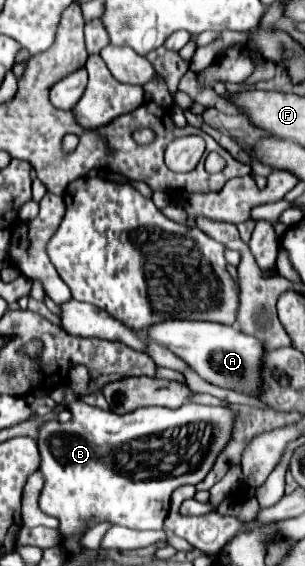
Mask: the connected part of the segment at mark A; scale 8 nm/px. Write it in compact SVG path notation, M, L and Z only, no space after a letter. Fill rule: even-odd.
M164 320L144 328L144 332L148 338L174 352L196 374L200 374L204 380L216 386L246 394L258 394L262 388L260 370L258 370L262 356L262 342L256 340L254 336L246 336L236 326L198 322L198 320Z

